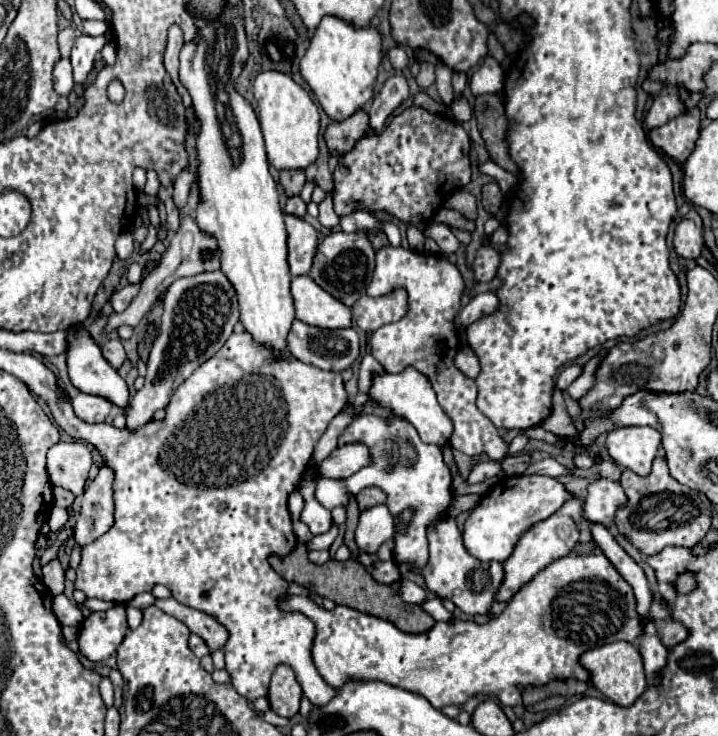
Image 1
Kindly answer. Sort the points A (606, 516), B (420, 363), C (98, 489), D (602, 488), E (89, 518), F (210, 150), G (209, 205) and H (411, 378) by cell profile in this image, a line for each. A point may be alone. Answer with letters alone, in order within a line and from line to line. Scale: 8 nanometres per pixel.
A D
B
C E
F G
H

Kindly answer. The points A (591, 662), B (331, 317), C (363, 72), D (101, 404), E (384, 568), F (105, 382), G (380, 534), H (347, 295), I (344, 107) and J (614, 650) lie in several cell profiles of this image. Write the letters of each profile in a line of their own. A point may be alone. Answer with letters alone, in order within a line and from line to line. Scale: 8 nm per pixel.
A J
B
C I
D
E
F
G
H

